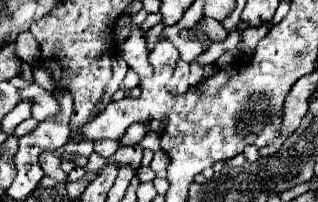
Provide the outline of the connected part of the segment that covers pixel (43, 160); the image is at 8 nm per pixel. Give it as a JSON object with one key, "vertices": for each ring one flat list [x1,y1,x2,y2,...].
{"vertices":[[45,149,45,151,41,151,39,163,41,163,45,175,53,177,53,179,59,181,59,183,67,183,67,173,61,171,61,159,59,159,59,155,57,155,53,149]]}

